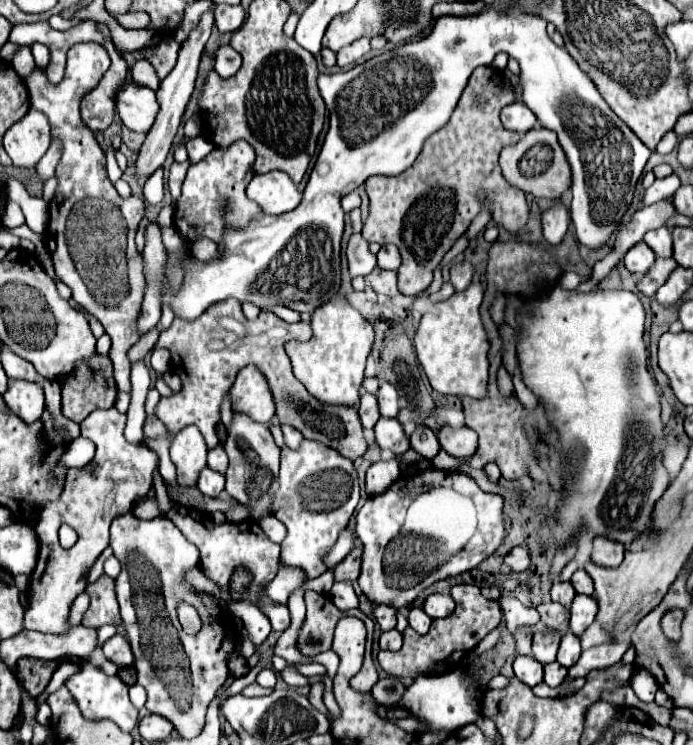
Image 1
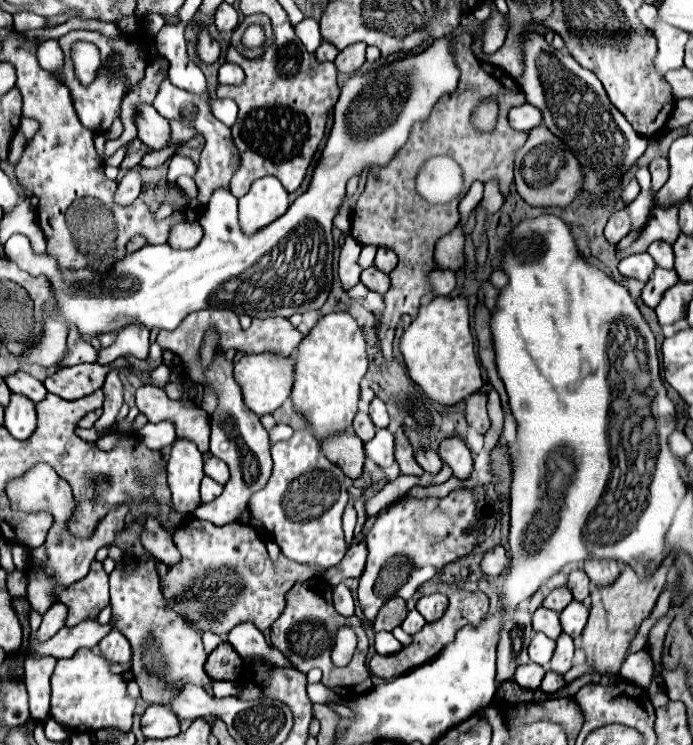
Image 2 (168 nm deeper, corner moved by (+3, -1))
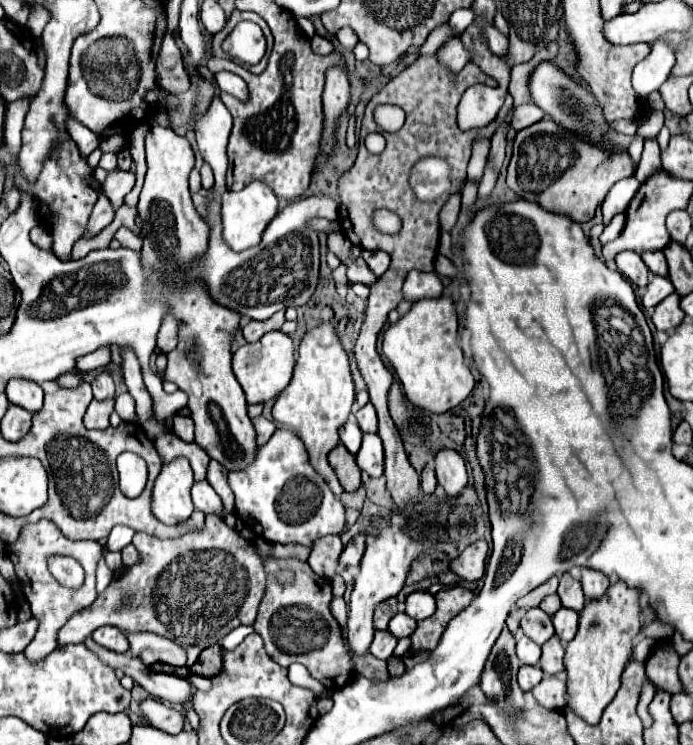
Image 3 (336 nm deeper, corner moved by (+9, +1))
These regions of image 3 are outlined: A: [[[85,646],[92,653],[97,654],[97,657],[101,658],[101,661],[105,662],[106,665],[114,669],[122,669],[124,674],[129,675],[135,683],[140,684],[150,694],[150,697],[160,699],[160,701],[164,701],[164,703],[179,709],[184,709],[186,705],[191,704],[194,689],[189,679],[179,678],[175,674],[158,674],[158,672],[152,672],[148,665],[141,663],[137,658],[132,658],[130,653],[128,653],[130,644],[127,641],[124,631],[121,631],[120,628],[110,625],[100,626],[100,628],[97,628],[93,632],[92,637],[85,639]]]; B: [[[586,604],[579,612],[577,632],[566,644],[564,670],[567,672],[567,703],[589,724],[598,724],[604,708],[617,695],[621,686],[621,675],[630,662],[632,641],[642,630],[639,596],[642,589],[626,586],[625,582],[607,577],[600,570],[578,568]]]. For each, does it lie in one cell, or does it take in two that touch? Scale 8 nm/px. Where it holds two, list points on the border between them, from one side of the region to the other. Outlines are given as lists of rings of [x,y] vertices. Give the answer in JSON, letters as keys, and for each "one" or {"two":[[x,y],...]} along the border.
{"A":{"two":[[92,636],[92,639],[103,647],[112,651],[127,653]]},"B":{"two":[[611,579],[606,590],[599,597],[586,601]]}}

